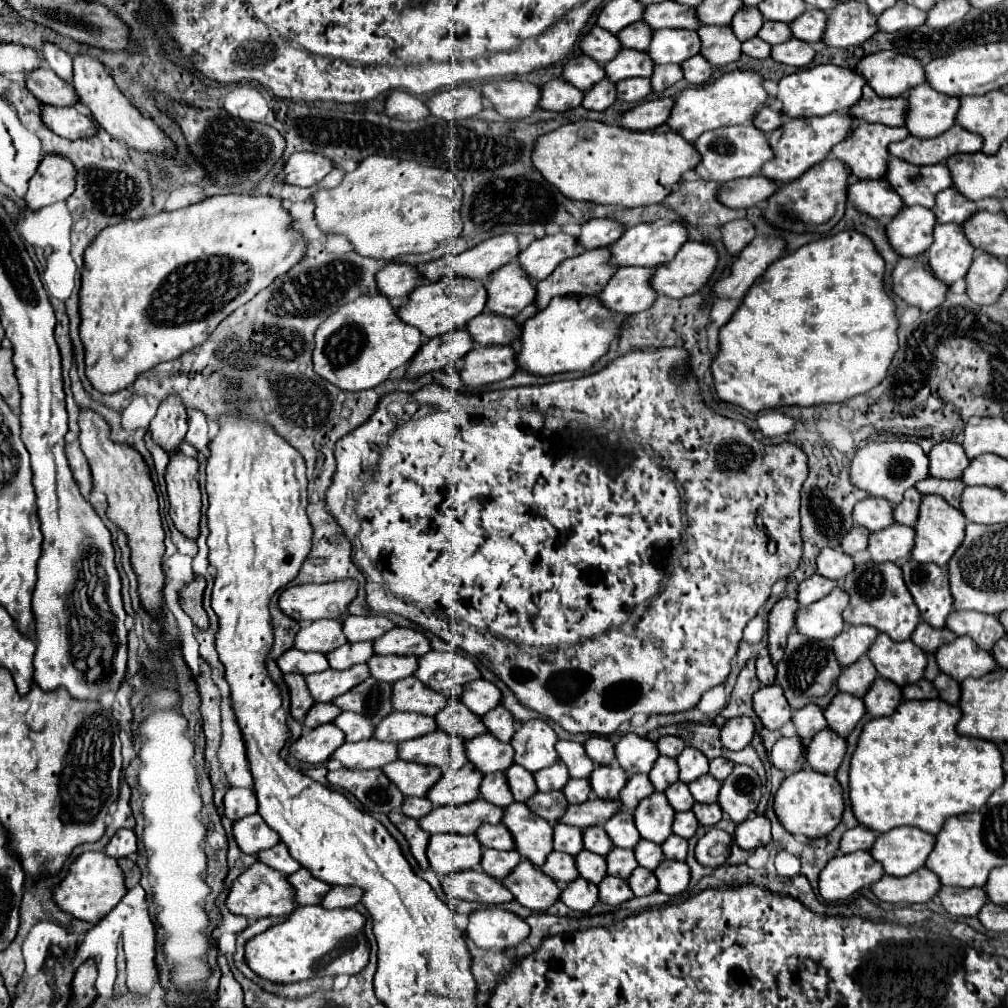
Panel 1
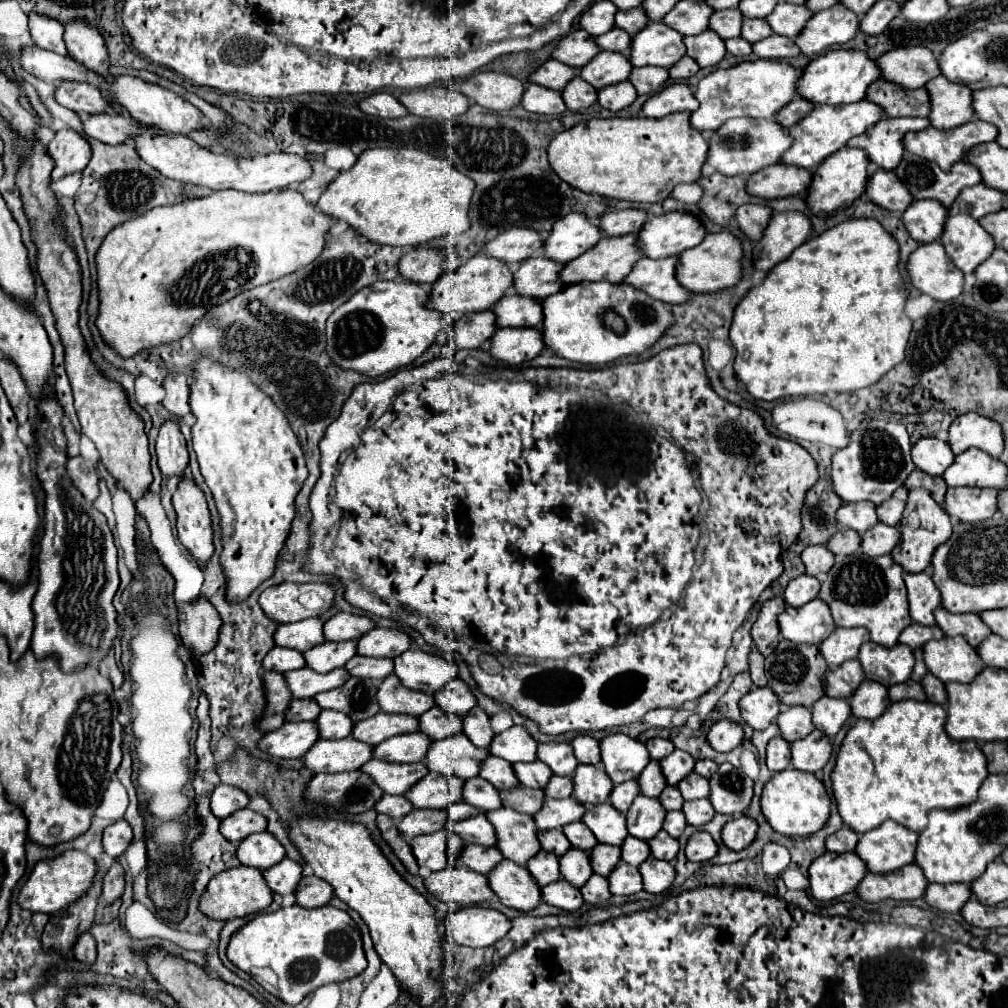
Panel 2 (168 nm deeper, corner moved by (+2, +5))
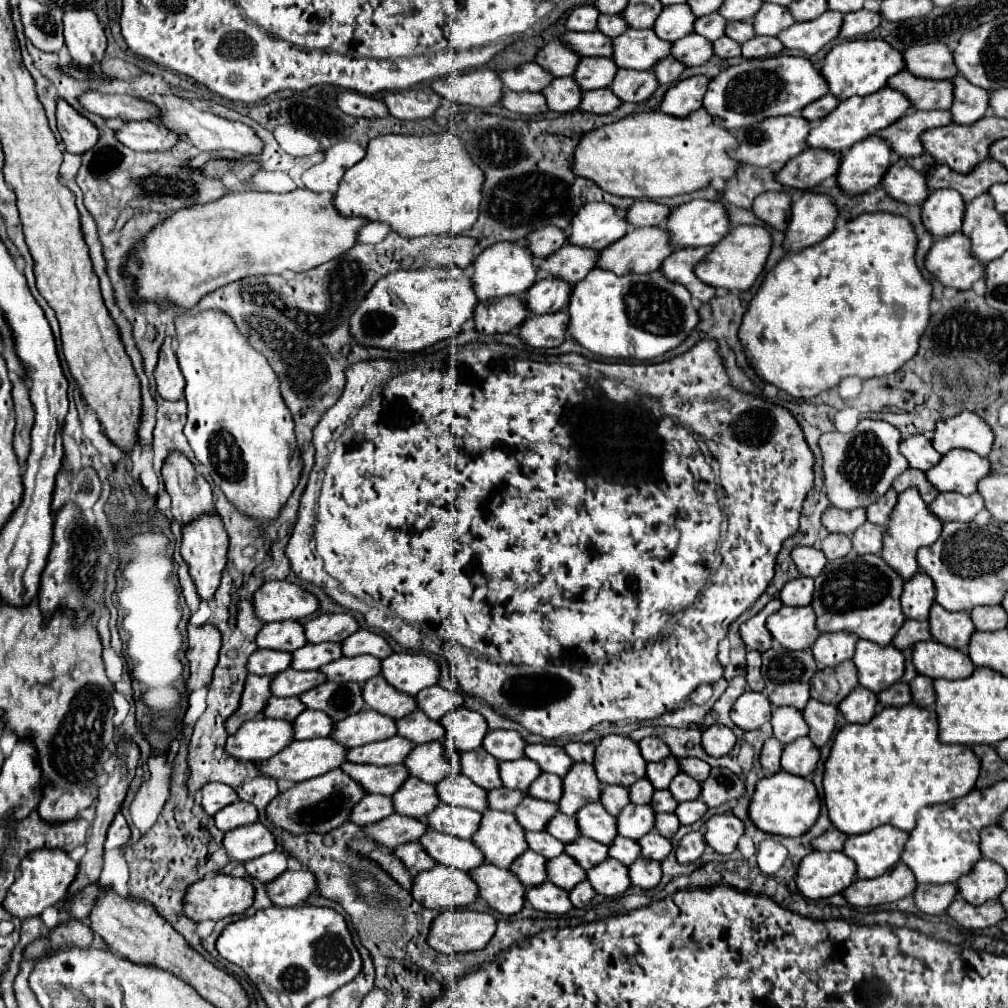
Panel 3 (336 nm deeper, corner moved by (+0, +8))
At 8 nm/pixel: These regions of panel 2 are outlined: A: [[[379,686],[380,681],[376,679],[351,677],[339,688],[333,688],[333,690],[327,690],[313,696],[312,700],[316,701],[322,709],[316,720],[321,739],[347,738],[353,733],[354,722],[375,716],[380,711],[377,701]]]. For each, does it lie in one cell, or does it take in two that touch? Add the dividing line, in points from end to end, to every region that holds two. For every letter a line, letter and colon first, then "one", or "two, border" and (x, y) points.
A: two, border (322, 709), (330, 708), (342, 711), (354, 721)

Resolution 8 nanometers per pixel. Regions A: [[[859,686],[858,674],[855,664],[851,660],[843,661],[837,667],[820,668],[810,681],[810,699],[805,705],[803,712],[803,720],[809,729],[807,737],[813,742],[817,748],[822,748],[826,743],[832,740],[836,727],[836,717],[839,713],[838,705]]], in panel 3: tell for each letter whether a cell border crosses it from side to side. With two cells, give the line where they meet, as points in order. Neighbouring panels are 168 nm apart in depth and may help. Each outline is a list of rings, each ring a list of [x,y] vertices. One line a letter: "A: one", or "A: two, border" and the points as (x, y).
A: two, border (810, 698), (829, 702), (837, 706)

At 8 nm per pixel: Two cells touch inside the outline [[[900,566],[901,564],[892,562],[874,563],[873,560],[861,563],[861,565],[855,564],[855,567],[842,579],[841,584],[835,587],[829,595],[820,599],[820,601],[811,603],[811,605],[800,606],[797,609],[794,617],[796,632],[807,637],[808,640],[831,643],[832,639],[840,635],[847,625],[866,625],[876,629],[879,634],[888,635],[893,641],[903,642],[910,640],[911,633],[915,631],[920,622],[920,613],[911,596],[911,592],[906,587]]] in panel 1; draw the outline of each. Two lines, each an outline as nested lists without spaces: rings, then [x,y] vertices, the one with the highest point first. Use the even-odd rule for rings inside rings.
[[[873,560],[855,564],[840,584],[848,595],[847,608],[842,613],[846,625],[871,626],[879,634],[884,633],[896,642],[910,640],[911,633],[920,622],[920,613],[906,587],[900,566],[892,562],[874,563]]]
[[[841,585],[829,595],[795,612],[795,630],[808,640],[832,642],[846,629],[842,613],[848,604],[848,595]]]

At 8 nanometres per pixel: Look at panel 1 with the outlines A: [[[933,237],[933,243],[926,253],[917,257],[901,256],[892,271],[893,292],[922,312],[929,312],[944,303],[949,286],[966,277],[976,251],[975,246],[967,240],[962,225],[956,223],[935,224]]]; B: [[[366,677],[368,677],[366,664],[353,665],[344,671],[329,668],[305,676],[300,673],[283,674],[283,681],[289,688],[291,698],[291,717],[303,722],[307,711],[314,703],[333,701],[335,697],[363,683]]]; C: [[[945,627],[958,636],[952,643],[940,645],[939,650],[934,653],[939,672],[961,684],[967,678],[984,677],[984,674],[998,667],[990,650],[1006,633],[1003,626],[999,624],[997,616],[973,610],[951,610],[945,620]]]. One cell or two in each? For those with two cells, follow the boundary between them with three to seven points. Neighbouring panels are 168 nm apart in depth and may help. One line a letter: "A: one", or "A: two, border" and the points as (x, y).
A: two, border (926, 253), (931, 272), (949, 285)
B: two, border (304, 676), (307, 691), (316, 701)
C: two, border (958, 636), (962, 634), (968, 635), (980, 648), (989, 652)

